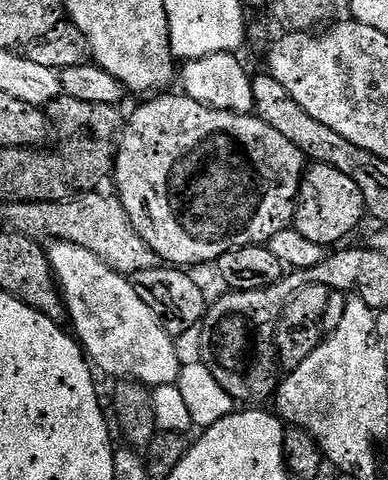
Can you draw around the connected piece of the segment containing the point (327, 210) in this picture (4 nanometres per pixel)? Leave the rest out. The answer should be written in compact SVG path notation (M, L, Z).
M312 163L305 168L304 178L300 181L300 194L296 200L294 218L298 235L325 247L336 247L343 242L340 241L343 237L350 236L359 227L360 220L365 220L365 217L362 191L358 191L354 179L342 175L342 171L329 165Z

